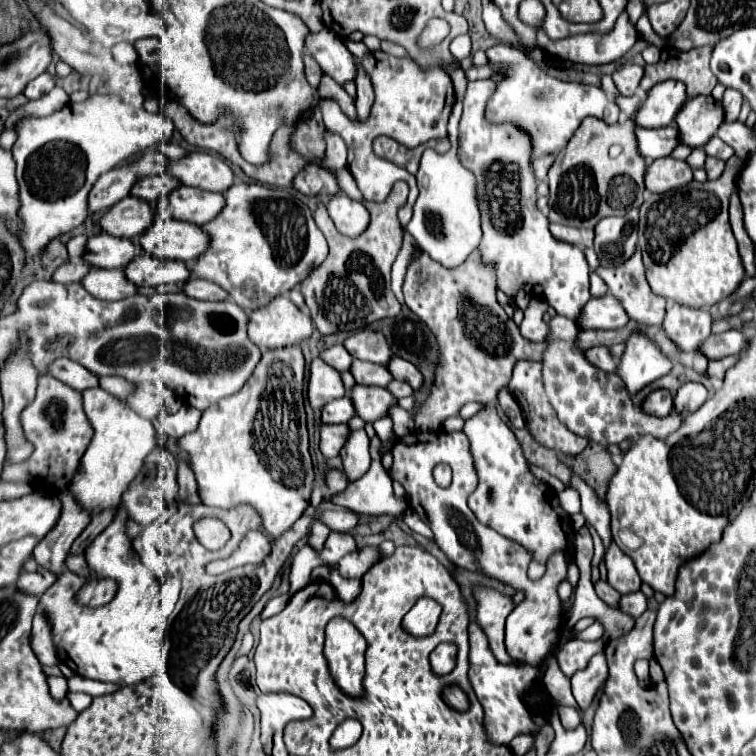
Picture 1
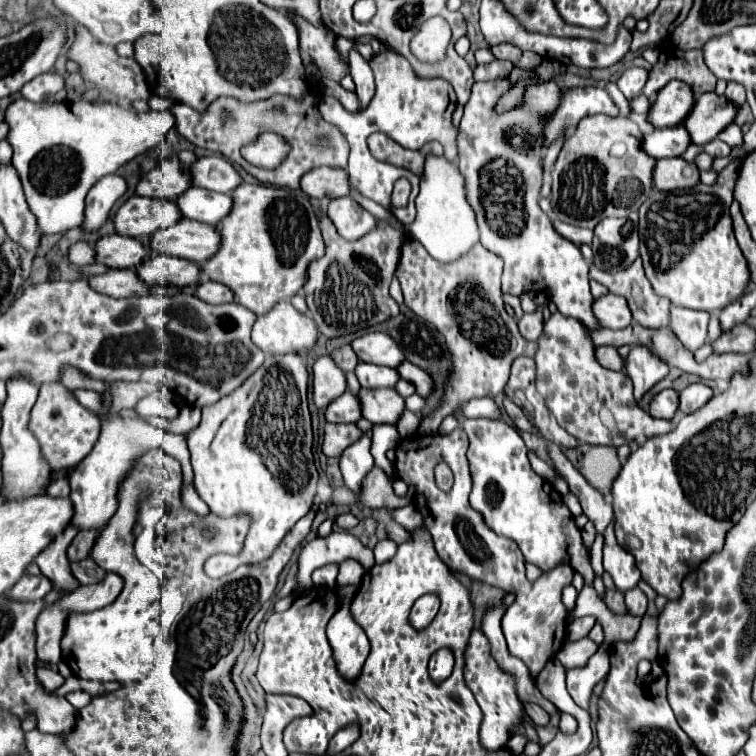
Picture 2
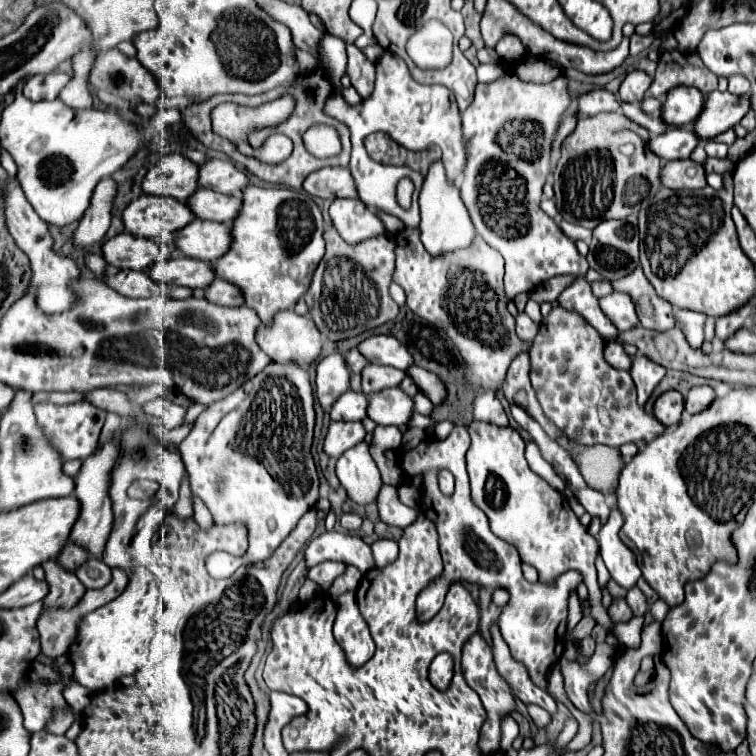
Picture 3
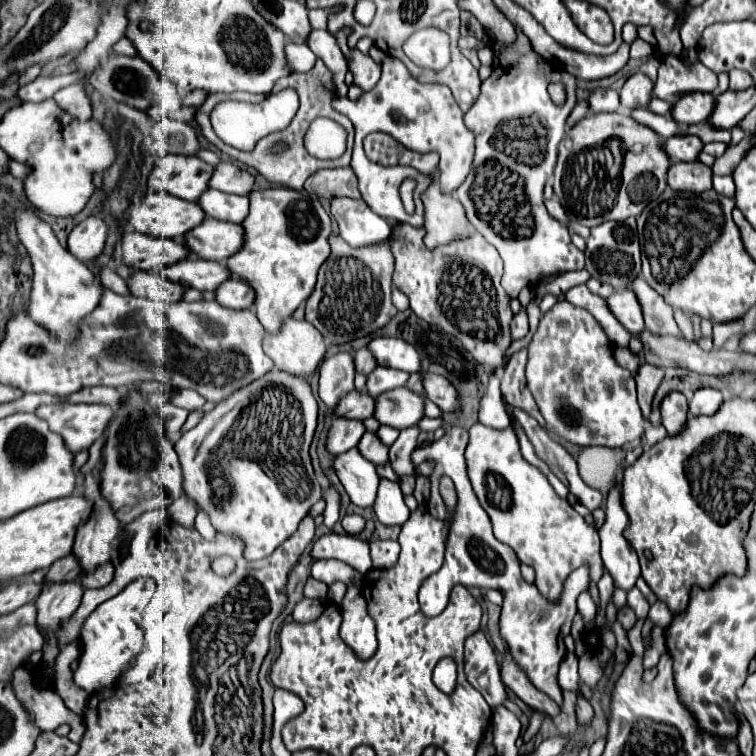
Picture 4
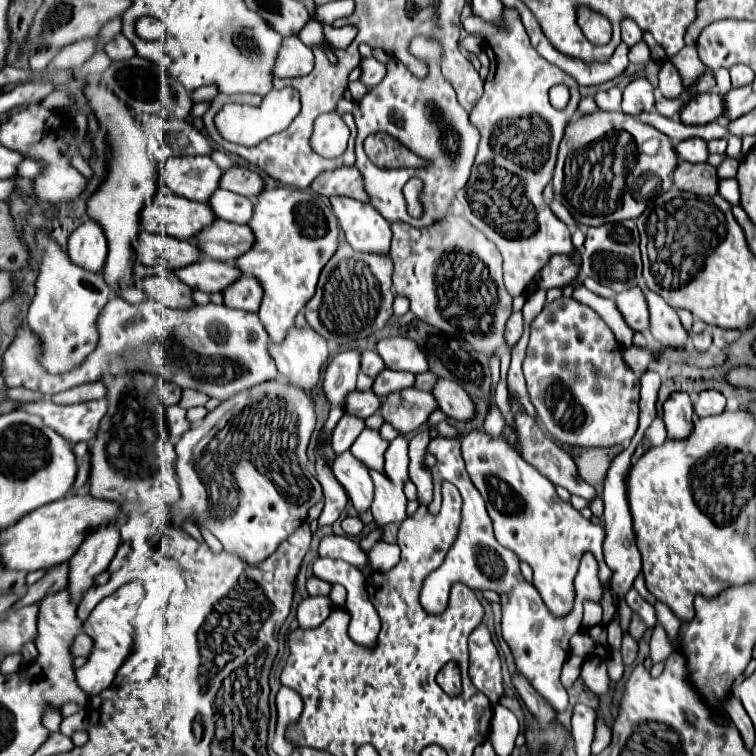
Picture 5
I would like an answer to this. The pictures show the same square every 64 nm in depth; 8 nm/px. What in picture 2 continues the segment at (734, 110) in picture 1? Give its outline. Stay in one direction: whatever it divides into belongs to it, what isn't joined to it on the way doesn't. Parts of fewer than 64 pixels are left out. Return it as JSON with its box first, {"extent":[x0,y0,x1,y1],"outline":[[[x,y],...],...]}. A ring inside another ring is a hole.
{"extent":[724,82,746,108],"outline":[[[728,82],[726,94],[724,94],[736,108],[740,108],[746,102],[746,90],[742,90],[742,86],[736,86],[736,82]]]}

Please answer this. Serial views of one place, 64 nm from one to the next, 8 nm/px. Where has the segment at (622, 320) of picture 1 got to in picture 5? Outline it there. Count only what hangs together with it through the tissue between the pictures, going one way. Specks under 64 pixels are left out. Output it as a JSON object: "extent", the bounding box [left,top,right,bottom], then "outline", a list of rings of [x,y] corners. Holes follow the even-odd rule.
{"extent":[614,288,648,332],"outline":[[[638,288],[626,290],[614,296],[614,302],[618,306],[618,312],[626,320],[626,324],[634,332],[646,332],[648,326],[648,310],[646,310],[646,298],[642,298],[642,292]]]}

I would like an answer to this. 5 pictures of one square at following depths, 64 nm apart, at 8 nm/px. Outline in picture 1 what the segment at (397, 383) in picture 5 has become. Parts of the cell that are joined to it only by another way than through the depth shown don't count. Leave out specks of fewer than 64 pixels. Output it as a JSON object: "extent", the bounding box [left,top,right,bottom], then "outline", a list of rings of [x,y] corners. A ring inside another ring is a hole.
{"extent":[350,360,392,386],"outline":[[[354,360],[350,372],[356,378],[356,384],[366,384],[366,386],[386,386],[392,380],[392,374],[386,370],[386,366],[362,360]]]}

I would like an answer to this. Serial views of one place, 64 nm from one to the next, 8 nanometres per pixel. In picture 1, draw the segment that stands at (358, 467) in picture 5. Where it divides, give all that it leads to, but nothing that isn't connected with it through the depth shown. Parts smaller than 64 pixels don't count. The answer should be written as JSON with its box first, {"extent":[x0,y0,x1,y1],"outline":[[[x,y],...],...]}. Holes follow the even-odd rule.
{"extent":[340,430,370,482],"outline":[[[354,430],[350,432],[346,444],[340,450],[340,458],[344,464],[344,472],[350,482],[358,480],[360,476],[366,474],[370,468],[370,452],[368,452],[370,440],[364,430]]]}

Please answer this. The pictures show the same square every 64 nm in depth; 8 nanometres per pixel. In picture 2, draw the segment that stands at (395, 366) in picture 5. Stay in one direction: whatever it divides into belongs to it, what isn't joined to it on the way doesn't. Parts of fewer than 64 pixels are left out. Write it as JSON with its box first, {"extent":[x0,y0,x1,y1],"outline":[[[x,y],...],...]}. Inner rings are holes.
{"extent":[350,332,402,366],"outline":[[[370,332],[350,342],[352,350],[362,362],[380,364],[380,366],[398,366],[402,362],[402,350],[394,346],[394,340],[384,332]]]}

